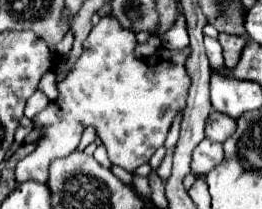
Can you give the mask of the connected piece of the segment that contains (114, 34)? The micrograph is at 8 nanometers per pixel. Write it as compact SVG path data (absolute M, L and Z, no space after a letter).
M101 17L83 41L81 59L73 65L65 83L57 85L61 97L51 101L45 111L33 117L35 125L43 125L45 131L37 141L37 149L17 163L17 185L25 181L47 185L51 159L61 159L75 151L81 139L81 125L93 127L107 147L111 163L127 169L129 173L139 165L149 163L151 155L163 147L173 119L183 113L187 103L187 91L191 87L187 59L191 55L191 47L159 47L147 59L137 59L133 49L135 33L119 27L115 17Z

